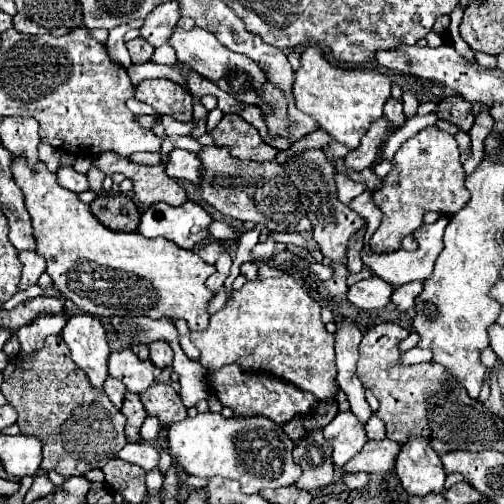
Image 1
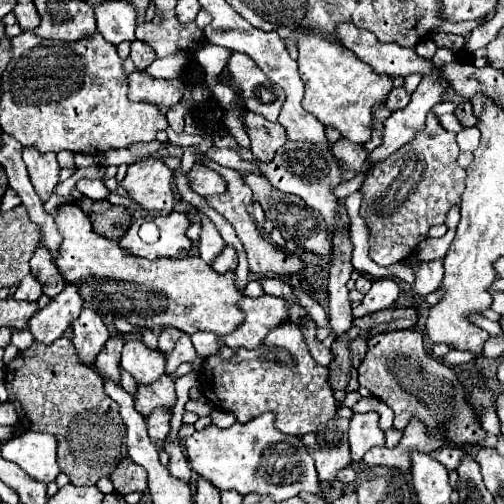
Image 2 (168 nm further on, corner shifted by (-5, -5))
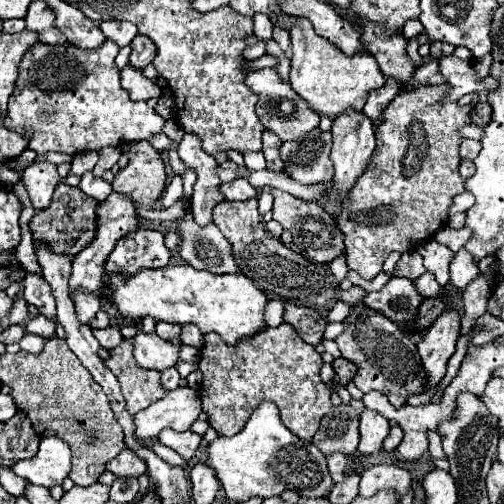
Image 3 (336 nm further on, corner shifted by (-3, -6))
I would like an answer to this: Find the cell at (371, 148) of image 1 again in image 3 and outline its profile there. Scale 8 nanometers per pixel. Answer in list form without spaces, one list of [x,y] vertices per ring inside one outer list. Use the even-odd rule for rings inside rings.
[[[442,56],[438,60],[438,68],[440,68],[440,74],[446,78],[444,84],[450,86],[450,90],[442,98],[442,102],[456,102],[464,94],[486,92],[486,90],[492,90],[498,84],[492,76],[478,80],[476,72],[472,70],[472,64],[466,62],[466,60],[460,60],[456,56]]]

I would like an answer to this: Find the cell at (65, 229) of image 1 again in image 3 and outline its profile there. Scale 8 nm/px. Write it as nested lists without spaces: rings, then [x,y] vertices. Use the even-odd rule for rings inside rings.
[[[176,264],[158,270],[140,270],[130,278],[114,274],[114,278],[110,278],[110,286],[114,286],[110,302],[118,306],[124,318],[136,322],[150,316],[156,322],[164,320],[180,326],[196,324],[202,334],[216,332],[226,344],[236,344],[238,340],[250,338],[266,328],[264,306],[268,298],[248,276],[240,272],[218,276],[194,270],[190,264]]]

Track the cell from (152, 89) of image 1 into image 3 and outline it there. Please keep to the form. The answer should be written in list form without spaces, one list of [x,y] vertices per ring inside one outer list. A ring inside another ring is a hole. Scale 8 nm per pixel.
[[[126,66],[120,76],[122,76],[122,88],[128,90],[132,100],[150,100],[162,96],[162,88],[158,86],[158,82],[148,80],[140,70],[132,66]]]

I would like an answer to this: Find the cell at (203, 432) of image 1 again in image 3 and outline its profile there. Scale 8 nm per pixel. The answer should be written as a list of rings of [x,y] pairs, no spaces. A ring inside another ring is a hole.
[[[260,402],[238,434],[212,440],[206,446],[206,464],[216,472],[226,496],[234,502],[244,502],[252,496],[272,498],[284,490],[294,490],[304,498],[320,498],[328,496],[332,486],[324,454],[282,424],[274,402]]]

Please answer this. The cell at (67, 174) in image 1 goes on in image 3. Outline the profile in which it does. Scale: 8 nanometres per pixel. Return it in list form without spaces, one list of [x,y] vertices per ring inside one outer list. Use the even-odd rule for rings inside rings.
[[[86,172],[86,174],[82,176],[80,190],[82,190],[82,192],[86,192],[88,196],[92,196],[95,200],[102,202],[104,201],[104,198],[108,198],[108,194],[112,192],[112,186],[110,186],[110,183],[106,182],[106,180],[96,178],[94,174]]]

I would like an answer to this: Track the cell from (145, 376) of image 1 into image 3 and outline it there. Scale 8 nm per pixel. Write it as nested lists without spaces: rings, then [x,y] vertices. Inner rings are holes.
[[[138,332],[134,336],[134,358],[140,368],[162,372],[178,360],[178,342],[166,342],[156,332]]]

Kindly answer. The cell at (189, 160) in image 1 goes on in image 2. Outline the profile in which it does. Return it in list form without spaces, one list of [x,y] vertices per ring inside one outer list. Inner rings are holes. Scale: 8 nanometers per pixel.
[[[200,163],[194,165],[194,169],[188,173],[188,179],[190,179],[190,187],[202,197],[226,191],[226,181],[220,175],[216,175],[216,171]]]

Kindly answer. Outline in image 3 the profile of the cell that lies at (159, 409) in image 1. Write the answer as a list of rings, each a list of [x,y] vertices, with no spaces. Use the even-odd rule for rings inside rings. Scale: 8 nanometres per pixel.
[[[122,340],[120,346],[110,350],[110,360],[104,362],[122,386],[126,410],[134,416],[146,406],[160,400],[166,390],[160,384],[160,372],[138,368],[132,356],[132,340]]]

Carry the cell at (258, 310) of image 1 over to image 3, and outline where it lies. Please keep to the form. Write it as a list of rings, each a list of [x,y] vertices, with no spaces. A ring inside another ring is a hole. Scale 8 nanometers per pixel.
[[[188,324],[188,326],[182,328],[180,342],[182,344],[188,344],[188,346],[194,346],[196,350],[200,350],[204,346],[204,336],[200,334],[200,330],[194,324]]]

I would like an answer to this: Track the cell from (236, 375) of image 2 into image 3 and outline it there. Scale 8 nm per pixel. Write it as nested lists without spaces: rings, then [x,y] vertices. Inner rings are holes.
[[[282,322],[276,328],[268,326],[266,330],[254,334],[252,338],[238,342],[236,346],[222,342],[222,338],[214,332],[206,334],[204,338],[208,340],[208,344],[200,352],[198,366],[204,374],[204,378],[202,378],[198,392],[200,392],[200,398],[202,398],[202,408],[208,414],[208,422],[218,434],[232,436],[232,434],[240,432],[244,428],[244,424],[248,422],[252,410],[262,400],[270,400],[278,406],[278,410],[282,414],[282,422],[292,434],[296,434],[298,438],[302,438],[306,442],[312,440],[312,436],[316,434],[316,430],[320,426],[322,416],[326,416],[326,412],[330,412],[330,408],[332,408],[332,404],[330,404],[332,390],[320,378],[322,356],[316,352],[314,346],[310,346],[302,338],[298,338],[298,334],[294,334],[294,328],[286,322]]]

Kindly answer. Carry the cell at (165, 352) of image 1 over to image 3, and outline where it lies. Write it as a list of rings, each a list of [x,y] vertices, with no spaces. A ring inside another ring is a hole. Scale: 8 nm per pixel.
[[[156,322],[156,334],[168,342],[174,342],[178,340],[178,334],[180,334],[180,326],[178,324],[170,324],[170,322]]]

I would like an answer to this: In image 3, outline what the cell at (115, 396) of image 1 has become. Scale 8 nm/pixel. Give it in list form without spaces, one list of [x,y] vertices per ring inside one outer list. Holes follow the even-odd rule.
[[[108,326],[104,330],[94,330],[94,336],[98,338],[100,346],[102,348],[112,348],[112,346],[118,346],[118,342],[122,342],[122,334],[120,334],[120,328],[118,326]]]

